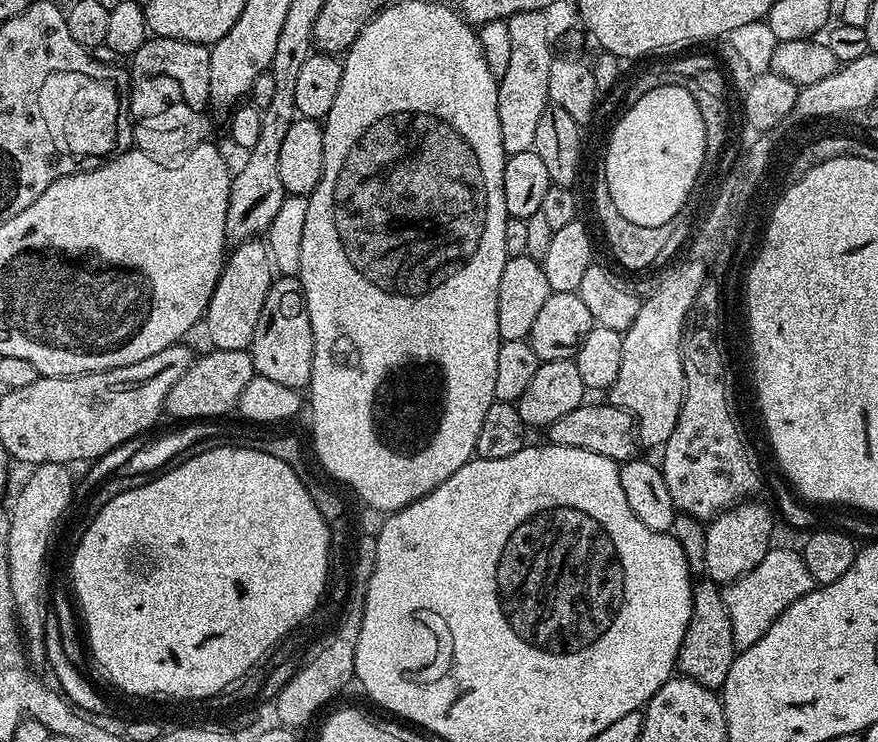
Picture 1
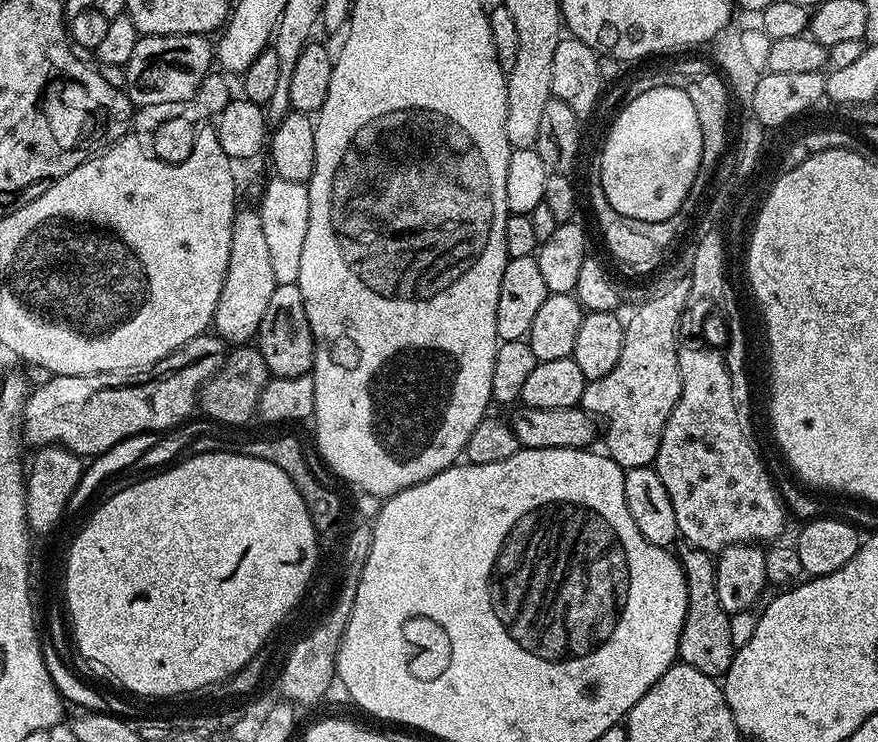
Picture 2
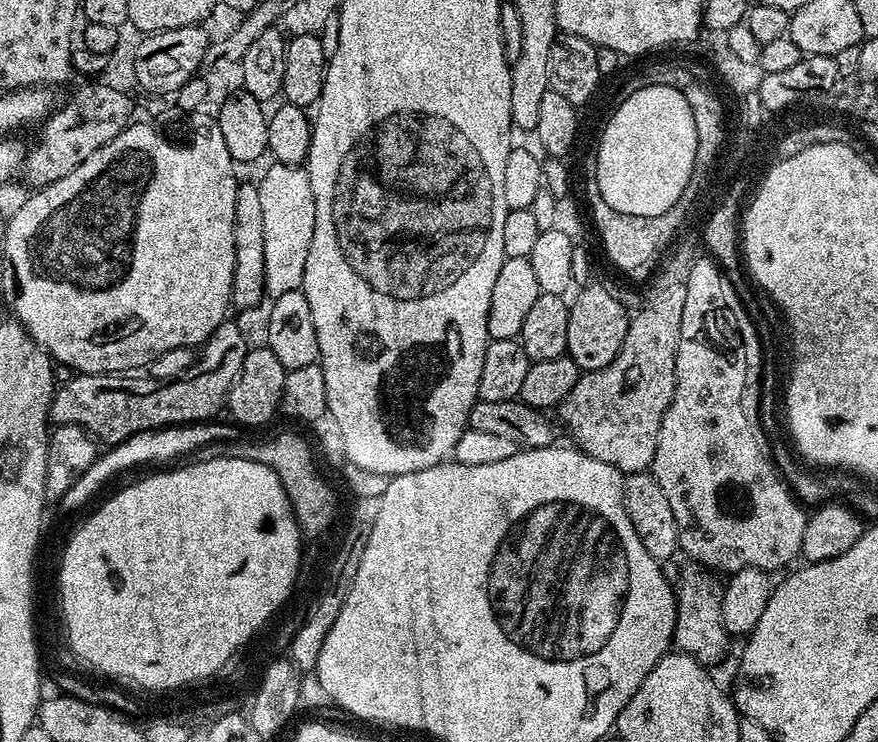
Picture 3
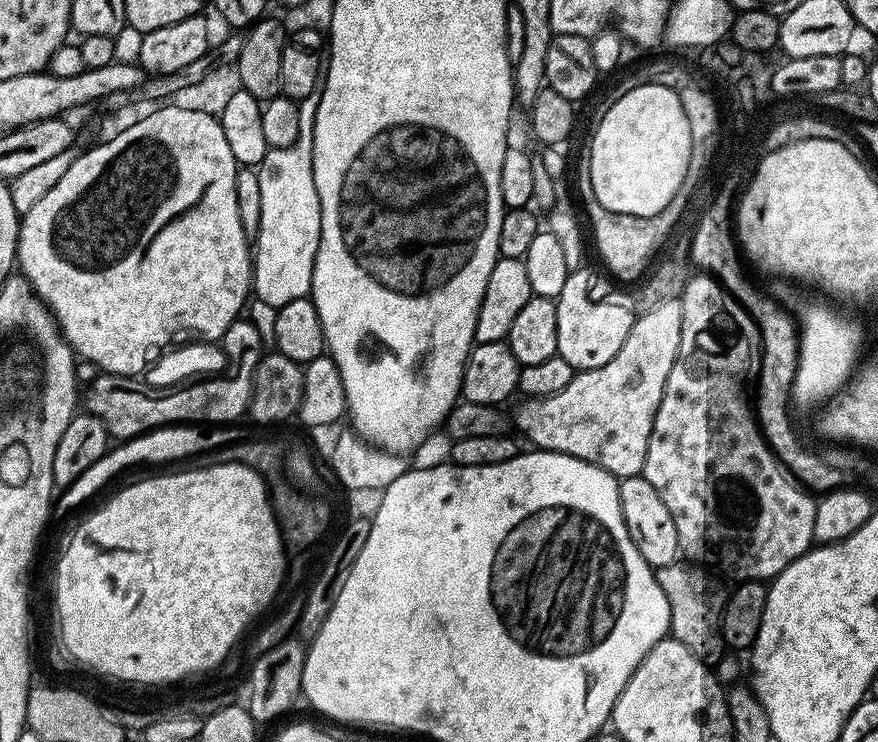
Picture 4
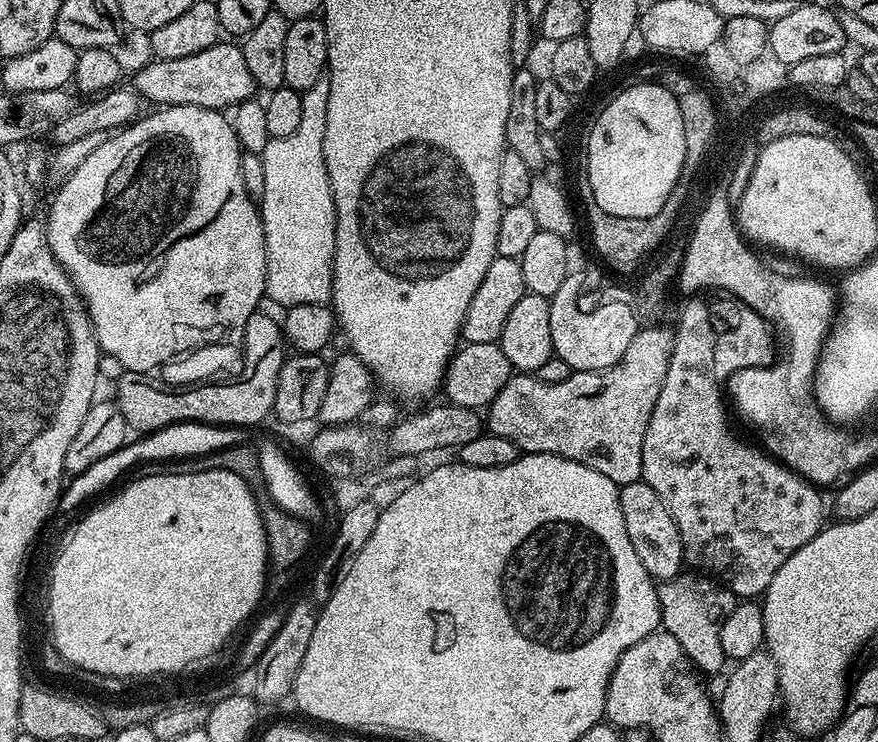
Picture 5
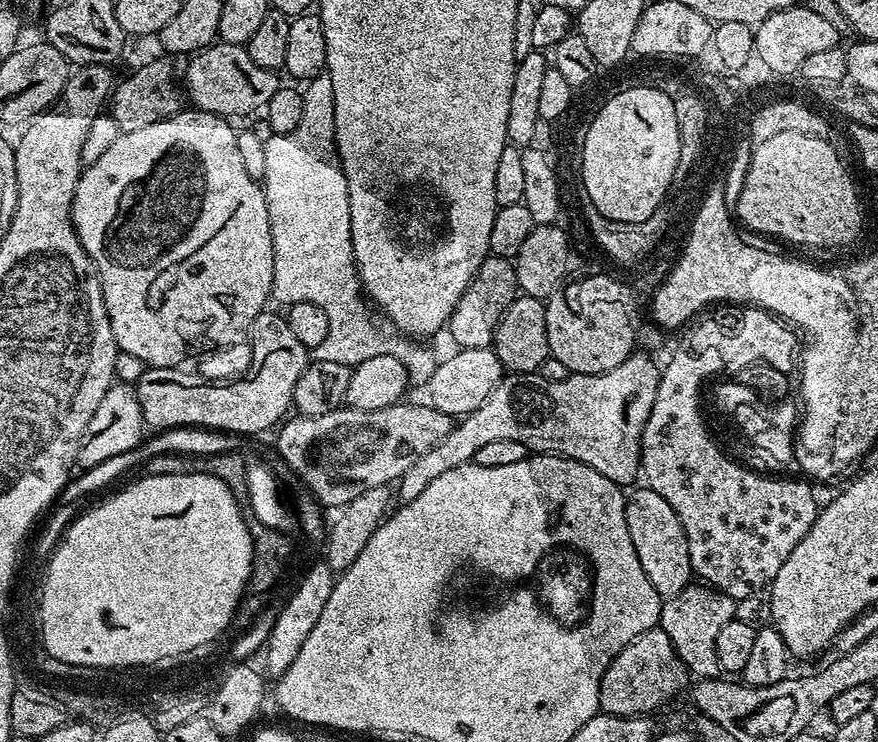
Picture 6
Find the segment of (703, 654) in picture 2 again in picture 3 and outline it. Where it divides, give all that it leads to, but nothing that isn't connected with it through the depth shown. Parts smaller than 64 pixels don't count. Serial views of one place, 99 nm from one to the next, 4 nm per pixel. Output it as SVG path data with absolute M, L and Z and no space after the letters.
M677 550L670 559L663 561L664 577L676 599L676 625L672 639L679 651L692 656L698 663L713 666L728 652L730 633L722 622L722 598L724 589L717 573L707 569L697 560L691 560L685 552Z

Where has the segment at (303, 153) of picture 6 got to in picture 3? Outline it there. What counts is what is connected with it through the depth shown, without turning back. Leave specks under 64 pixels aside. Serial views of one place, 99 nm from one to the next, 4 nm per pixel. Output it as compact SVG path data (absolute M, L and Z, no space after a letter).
M269 163L264 177L258 180L262 194L262 239L266 242L266 282L264 291L275 298L282 294L301 291L306 274L306 254L310 254L310 242L314 238L314 194L310 190L307 167L295 164Z

